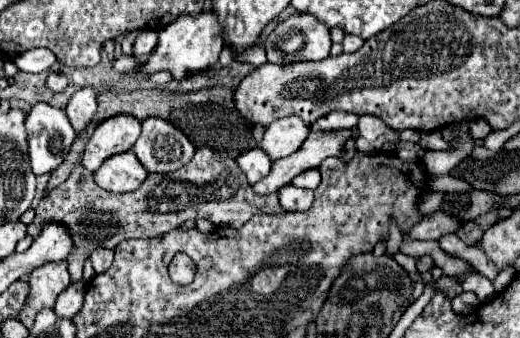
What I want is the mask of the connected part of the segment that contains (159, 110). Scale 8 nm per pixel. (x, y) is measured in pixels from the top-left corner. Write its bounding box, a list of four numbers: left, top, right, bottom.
[47,87,257,191]

